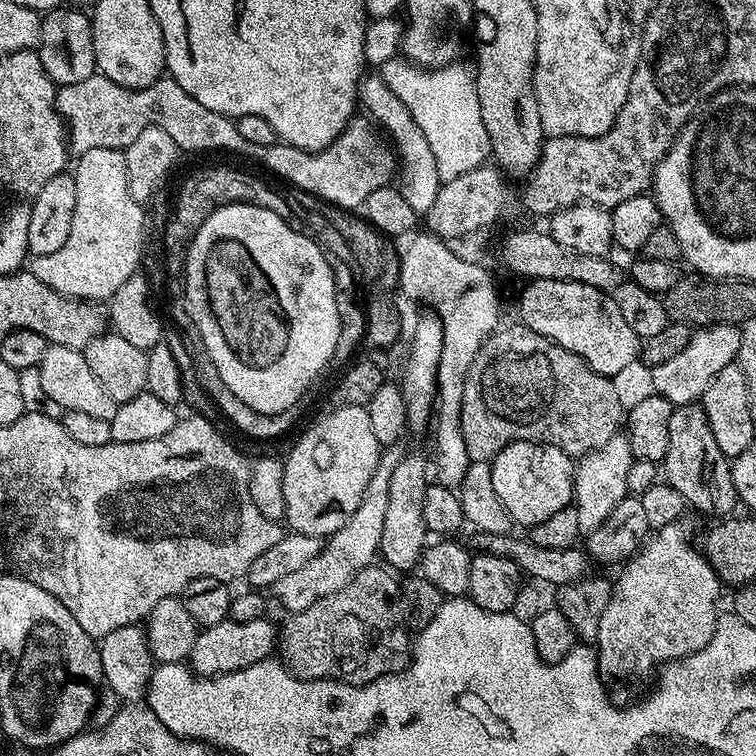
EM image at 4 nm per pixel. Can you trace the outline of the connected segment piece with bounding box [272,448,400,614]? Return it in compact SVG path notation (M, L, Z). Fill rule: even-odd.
M394 448L385 449L381 453L379 464L371 475L362 496L362 502L354 514L323 543L318 555L310 562L304 563L301 569L279 578L273 585L272 595L282 601L290 614L306 610L307 606L312 606L319 599L334 594L335 591L346 586L347 582L352 581L357 573L375 561L373 558L376 558L379 553L382 525L386 518L390 476L394 472L394 466L397 465L399 457L399 451Z

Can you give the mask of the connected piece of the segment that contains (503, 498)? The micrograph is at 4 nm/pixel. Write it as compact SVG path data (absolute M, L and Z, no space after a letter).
M519 440L507 444L490 462L494 490L502 506L510 514L513 525L530 530L538 522L558 514L558 510L569 507L574 500L574 460L558 446L535 444Z

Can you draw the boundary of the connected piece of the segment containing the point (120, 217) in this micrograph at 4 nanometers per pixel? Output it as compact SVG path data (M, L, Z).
M121 149L86 150L75 164L78 203L74 205L70 234L56 253L31 257L30 271L36 275L38 282L63 296L89 302L107 301L114 290L126 282L126 278L137 275L139 268L136 267L144 252L146 208L134 202L134 194L130 194L126 158Z

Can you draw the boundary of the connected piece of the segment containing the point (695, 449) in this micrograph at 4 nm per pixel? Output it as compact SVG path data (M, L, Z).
M699 403L673 407L670 414L670 446L662 461L662 476L678 494L682 494L689 509L697 508L712 518L728 518L738 508L729 457L718 450L714 430L710 430L710 418L706 418Z

